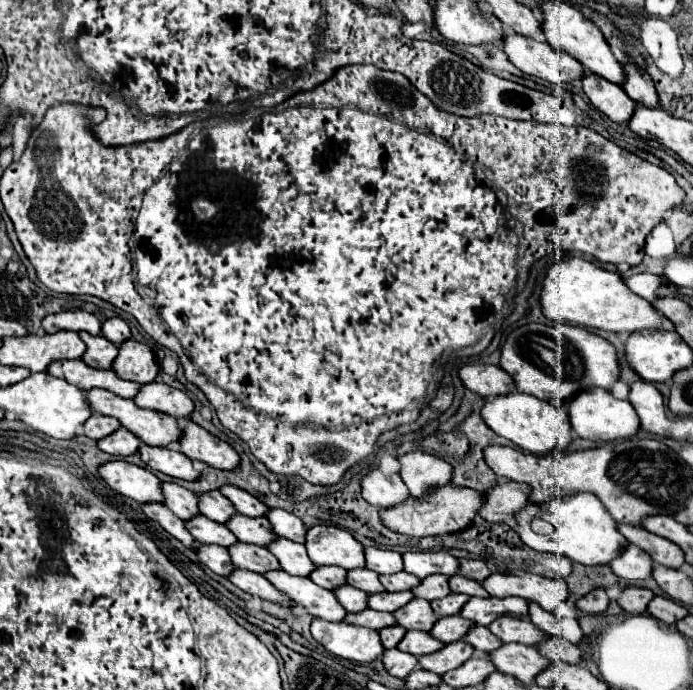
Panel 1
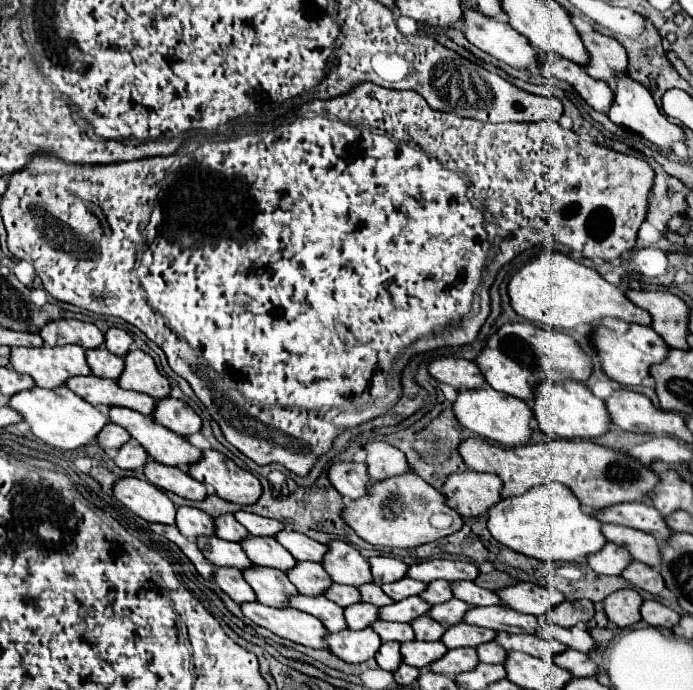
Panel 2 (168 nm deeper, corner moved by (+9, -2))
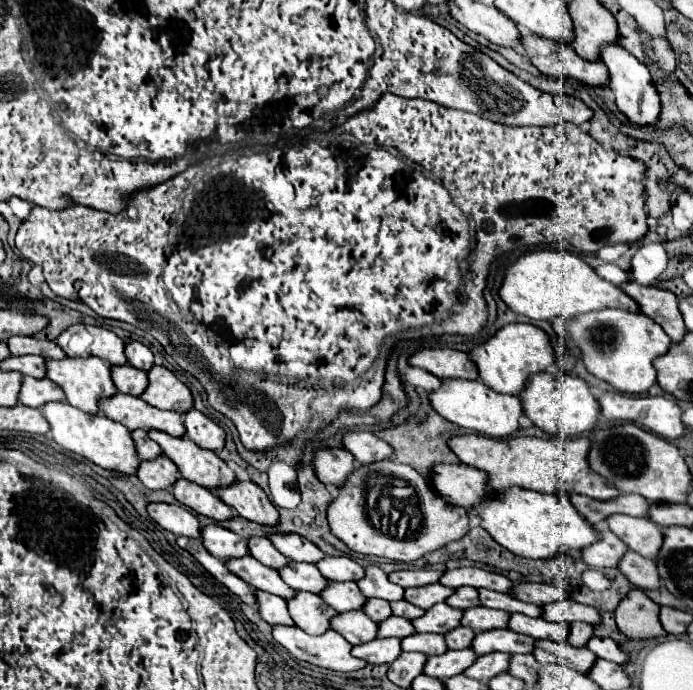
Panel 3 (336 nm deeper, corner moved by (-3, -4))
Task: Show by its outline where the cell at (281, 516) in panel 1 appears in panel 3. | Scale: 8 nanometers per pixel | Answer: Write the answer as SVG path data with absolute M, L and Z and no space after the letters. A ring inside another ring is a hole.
M326 556L324 562L318 562L316 566L326 580L358 582L364 578L364 568L346 556Z

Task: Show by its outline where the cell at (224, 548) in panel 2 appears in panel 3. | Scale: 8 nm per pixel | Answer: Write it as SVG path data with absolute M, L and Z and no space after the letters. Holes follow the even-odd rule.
M252 556L238 558L236 562L226 562L226 564L232 574L240 576L244 582L248 582L256 590L276 594L284 600L292 600L296 596L296 592L292 592L274 570L268 570L268 566L260 566L260 562L256 562L256 558Z

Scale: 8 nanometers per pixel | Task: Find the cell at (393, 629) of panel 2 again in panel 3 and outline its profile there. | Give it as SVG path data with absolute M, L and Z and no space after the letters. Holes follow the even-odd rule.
M414 634L412 638L402 640L402 650L404 652L422 652L428 656L434 654L444 654L448 652L444 636L438 634Z

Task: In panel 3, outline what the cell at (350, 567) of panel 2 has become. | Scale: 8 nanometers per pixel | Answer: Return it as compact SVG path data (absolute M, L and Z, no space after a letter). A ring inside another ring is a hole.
M368 566L366 576L358 582L358 586L366 598L384 598L388 602L404 600L404 588L392 584L378 566Z

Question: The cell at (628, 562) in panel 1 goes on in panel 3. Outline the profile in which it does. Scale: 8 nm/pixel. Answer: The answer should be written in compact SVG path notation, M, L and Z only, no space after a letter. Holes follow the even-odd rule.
M606 530L598 532L598 540L582 550L582 560L592 568L614 568L618 566L620 554L624 554L624 550L624 542Z

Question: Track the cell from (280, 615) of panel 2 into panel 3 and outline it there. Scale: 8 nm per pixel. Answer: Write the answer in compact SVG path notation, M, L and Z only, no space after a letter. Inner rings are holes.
M274 626L274 640L280 642L294 658L310 662L320 668L336 672L352 672L368 666L368 662L358 660L350 654L352 644L346 642L336 630L328 630L322 636L304 634L298 626Z

